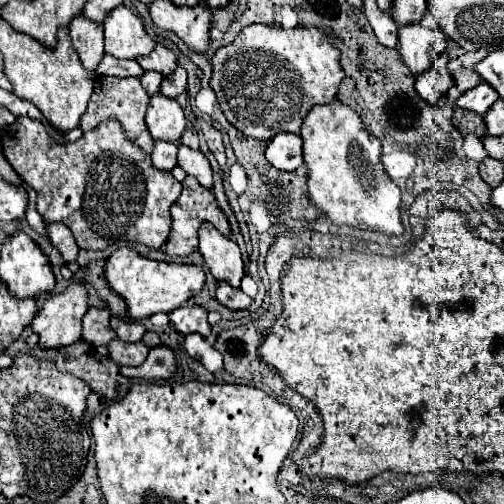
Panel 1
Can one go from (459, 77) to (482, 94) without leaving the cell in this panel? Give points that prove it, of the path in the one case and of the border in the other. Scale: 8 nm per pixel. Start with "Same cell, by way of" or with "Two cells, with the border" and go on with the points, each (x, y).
Two cells, with the border (459, 94), (463, 94), (464, 92), (467, 92), (468, 90), (475, 88), (476, 86), (478, 86), (478, 84), (480, 84), (480, 82), (483, 81)

